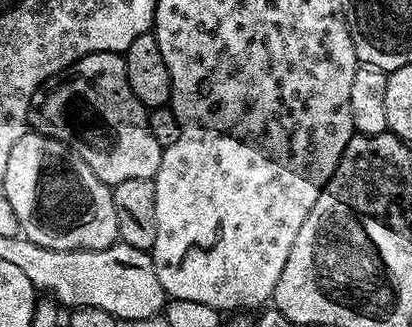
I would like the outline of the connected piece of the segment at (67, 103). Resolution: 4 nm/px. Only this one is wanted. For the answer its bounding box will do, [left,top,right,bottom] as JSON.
[25,53,166,191]

